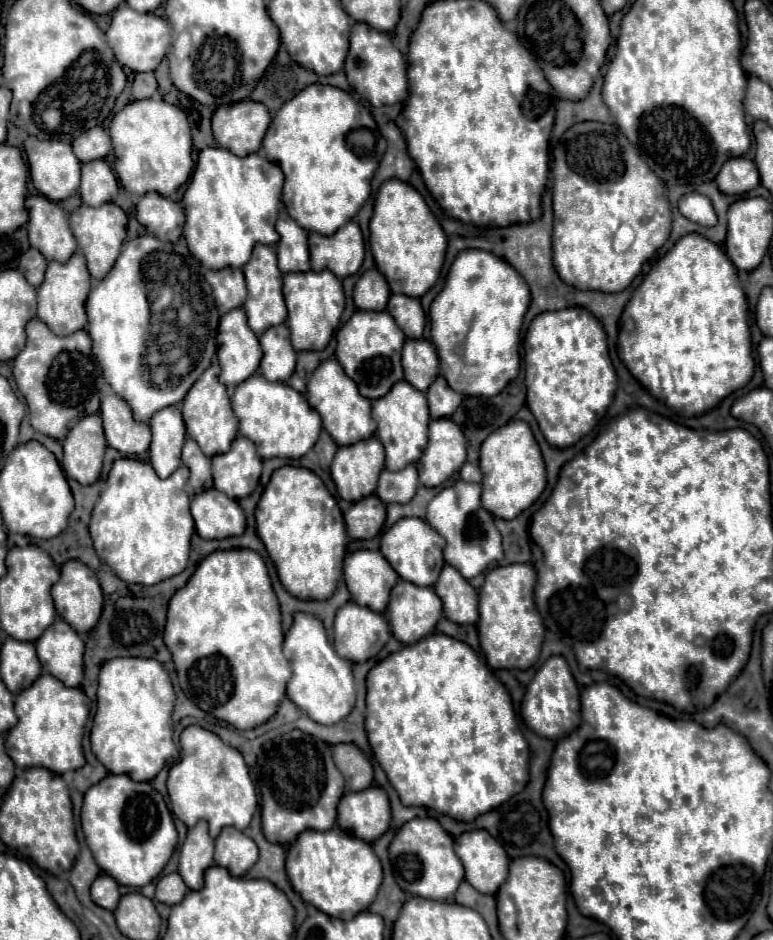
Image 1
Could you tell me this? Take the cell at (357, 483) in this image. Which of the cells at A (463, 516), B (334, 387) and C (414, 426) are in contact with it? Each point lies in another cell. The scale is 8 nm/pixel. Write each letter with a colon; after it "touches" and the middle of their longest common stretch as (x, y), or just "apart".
A: apart
B: touches (356, 442)
C: touches (383, 449)

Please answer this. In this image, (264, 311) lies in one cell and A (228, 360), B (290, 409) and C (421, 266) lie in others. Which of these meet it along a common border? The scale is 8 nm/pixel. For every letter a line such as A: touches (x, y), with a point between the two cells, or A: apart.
A: touches (247, 322)
B: apart
C: apart

